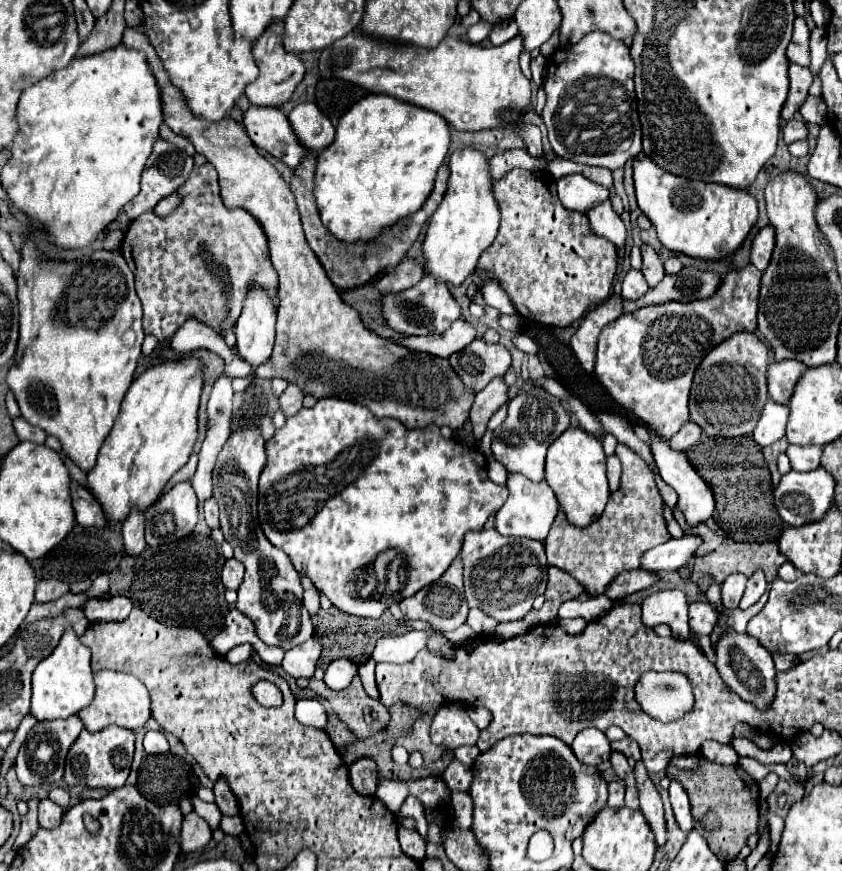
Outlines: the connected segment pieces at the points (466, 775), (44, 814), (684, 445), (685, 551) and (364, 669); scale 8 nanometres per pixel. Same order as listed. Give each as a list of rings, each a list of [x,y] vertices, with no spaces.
[[[452,759],[452,763],[442,773],[442,779],[452,793],[468,793],[468,785],[472,785],[472,769],[464,767],[464,763],[460,763],[458,759]]]
[[[42,799],[40,801],[40,805],[38,805],[40,827],[44,827],[44,829],[58,827],[60,821],[62,821],[62,815],[64,815],[64,809],[58,807],[54,801],[50,801],[50,799]]]
[[[688,421],[688,423],[684,423],[684,427],[680,427],[680,431],[678,431],[668,443],[670,443],[672,449],[686,451],[686,449],[690,449],[694,443],[698,443],[700,437],[702,437],[702,429],[700,429],[696,423]]]
[[[680,537],[680,539],[668,539],[666,543],[646,551],[642,555],[640,569],[648,573],[660,573],[660,571],[674,571],[688,563],[688,559],[694,555],[696,547],[700,545],[700,537]]]
[[[370,658],[366,663],[364,663],[364,665],[360,665],[360,667],[358,667],[358,675],[360,675],[362,683],[364,683],[366,693],[368,693],[372,699],[380,701],[380,697],[378,697],[378,689],[376,689],[375,683],[375,668],[376,662]]]

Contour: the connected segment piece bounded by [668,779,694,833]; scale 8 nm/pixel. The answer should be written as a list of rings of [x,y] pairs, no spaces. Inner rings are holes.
[[[672,779],[670,781],[670,803],[672,803],[672,809],[674,809],[674,817],[676,817],[676,823],[680,825],[680,829],[684,833],[688,833],[692,827],[694,827],[694,819],[690,815],[690,803],[688,803],[688,795],[682,787],[680,781]]]

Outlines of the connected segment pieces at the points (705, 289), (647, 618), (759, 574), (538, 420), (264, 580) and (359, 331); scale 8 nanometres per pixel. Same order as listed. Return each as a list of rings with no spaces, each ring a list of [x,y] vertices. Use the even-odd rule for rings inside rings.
[[[682,269],[678,275],[666,275],[656,287],[652,287],[642,299],[638,301],[624,301],[624,311],[636,311],[646,305],[658,305],[664,301],[678,301],[690,303],[696,299],[710,299],[720,287],[722,277],[712,271],[698,271],[698,269]]]
[[[658,591],[644,599],[642,603],[642,621],[648,627],[666,623],[672,627],[672,637],[688,641],[688,601],[682,591]]]
[[[758,569],[752,577],[748,577],[746,591],[740,601],[740,609],[748,609],[750,605],[754,605],[762,597],[762,593],[766,591],[766,585],[768,585],[768,581],[766,581],[766,575],[762,569]]]
[[[532,387],[530,391],[514,397],[508,403],[506,421],[494,431],[492,453],[510,471],[526,475],[532,481],[540,481],[544,475],[544,459],[548,447],[570,427],[570,417],[556,397],[552,397],[542,387]]]
[[[240,429],[232,433],[214,467],[214,499],[220,505],[220,529],[224,531],[226,541],[234,547],[234,557],[246,567],[236,607],[254,621],[256,633],[266,645],[292,649],[308,641],[314,635],[314,627],[310,613],[302,603],[304,589],[300,585],[300,573],[294,569],[288,555],[278,547],[272,547],[260,531],[258,477],[264,465],[266,453],[260,429]]]
[[[126,27],[122,45],[146,55],[160,87],[164,123],[176,135],[188,137],[196,151],[216,167],[224,205],[230,209],[244,207],[250,211],[260,219],[268,237],[272,265],[280,279],[280,307],[272,357],[254,373],[264,379],[280,377],[288,383],[296,383],[306,395],[314,395],[316,399],[336,397],[362,403],[376,417],[394,417],[410,429],[430,423],[436,423],[438,427],[448,425],[452,429],[462,427],[468,419],[474,393],[462,385],[448,359],[408,351],[394,341],[382,339],[366,327],[354,307],[344,303],[324,267],[320,267],[316,253],[306,243],[288,183],[280,177],[276,167],[256,151],[244,127],[232,119],[208,123],[194,117],[186,107],[182,93],[168,81],[160,57],[140,27]]]

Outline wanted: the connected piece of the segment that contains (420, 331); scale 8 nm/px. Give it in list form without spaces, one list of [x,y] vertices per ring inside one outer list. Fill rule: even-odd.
[[[424,275],[424,279],[412,289],[398,295],[384,295],[384,319],[386,323],[404,335],[434,335],[446,331],[452,321],[460,317],[460,307],[450,295],[446,285],[438,285],[432,275]]]

